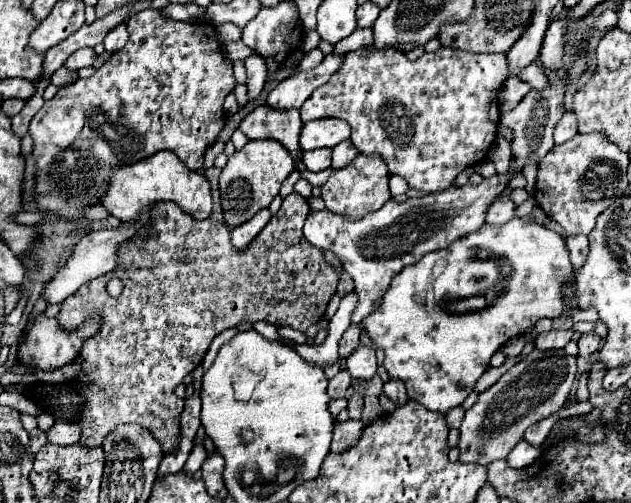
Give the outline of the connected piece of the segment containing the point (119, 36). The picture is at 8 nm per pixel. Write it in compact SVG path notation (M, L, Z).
M118 24L116 28L112 28L110 32L108 32L108 36L104 38L104 48L106 48L106 52L116 52L116 50L120 50L124 44L126 44L126 40L128 40L128 30L126 30L126 24Z

